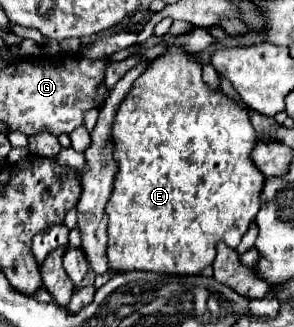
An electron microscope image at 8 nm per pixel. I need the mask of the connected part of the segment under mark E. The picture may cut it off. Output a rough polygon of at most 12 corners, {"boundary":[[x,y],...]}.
{"boundary":[[175,42],[121,102],[111,270],[199,274],[261,206],[249,112]]}

